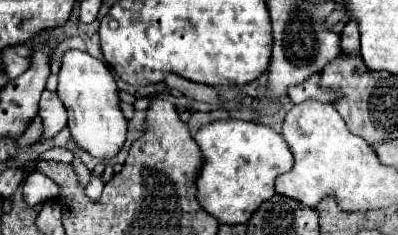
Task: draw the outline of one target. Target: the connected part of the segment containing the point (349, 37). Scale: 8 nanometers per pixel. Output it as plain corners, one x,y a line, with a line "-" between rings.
347,22
341,32
341,46
345,54
359,54
359,30
355,22

